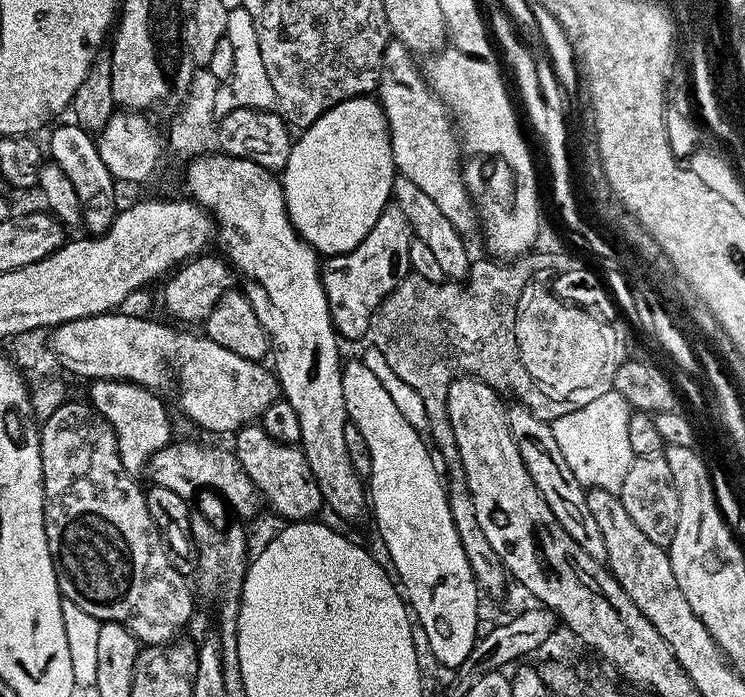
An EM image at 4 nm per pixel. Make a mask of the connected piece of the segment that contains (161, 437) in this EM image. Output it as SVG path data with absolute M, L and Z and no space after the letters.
M95 381L89 388L89 403L99 415L112 425L117 435L119 454L124 468L139 477L153 457L173 441L172 422L163 402L153 389L128 381Z

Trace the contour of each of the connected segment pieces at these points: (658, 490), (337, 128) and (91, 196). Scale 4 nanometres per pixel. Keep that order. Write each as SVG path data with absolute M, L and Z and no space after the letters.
M664 454L650 458L635 457L630 466L630 474L619 492L622 505L634 520L635 525L654 542L656 546L669 549L677 537L678 522L681 517L681 502L678 486L674 482L673 471Z
M359 96L350 102L334 106L314 126L295 141L290 154L290 162L284 167L282 183L288 213L292 225L304 241L325 257L345 256L353 252L378 226L378 218L390 207L394 200L396 186L396 163L390 138L390 126L379 99Z
M68 122L68 125L53 132L48 152L53 163L65 171L78 193L78 200L82 202L85 229L88 228L93 237L103 236L116 220L120 205L118 206L116 198L117 181L107 169L106 162L102 161L99 143L91 133Z

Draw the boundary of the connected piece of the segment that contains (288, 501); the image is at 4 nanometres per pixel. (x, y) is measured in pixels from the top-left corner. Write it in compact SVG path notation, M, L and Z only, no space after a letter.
M244 430L235 437L234 451L241 466L250 474L254 486L260 491L263 503L268 504L284 519L284 522L312 522L317 519L326 505L322 490L310 470L303 447L291 444L280 444L270 438L263 430Z

